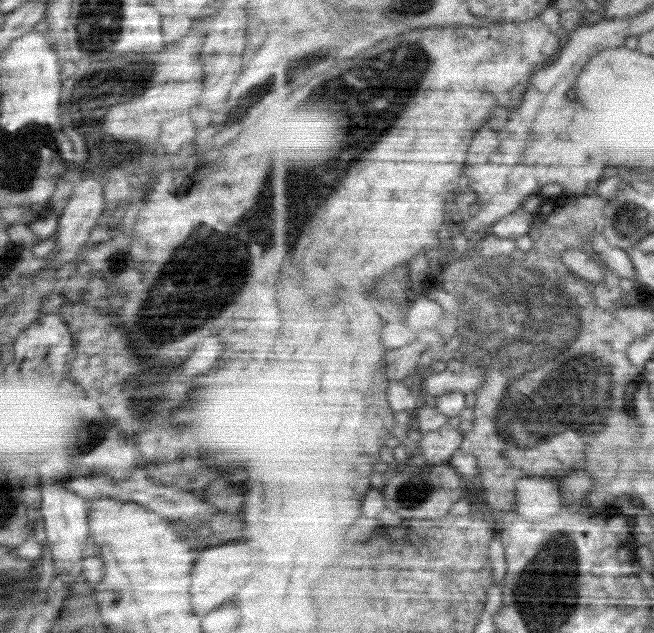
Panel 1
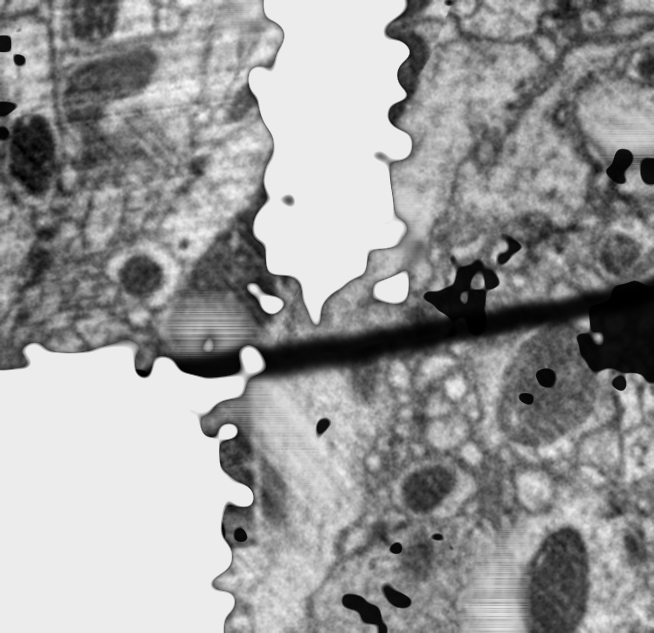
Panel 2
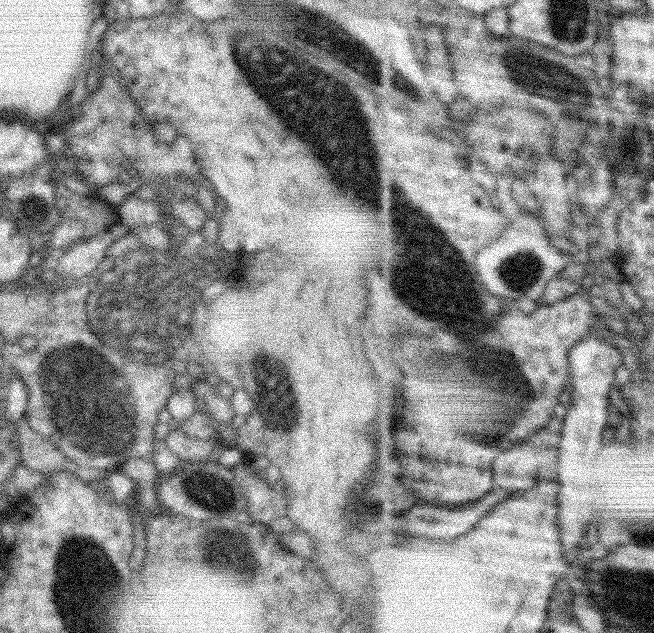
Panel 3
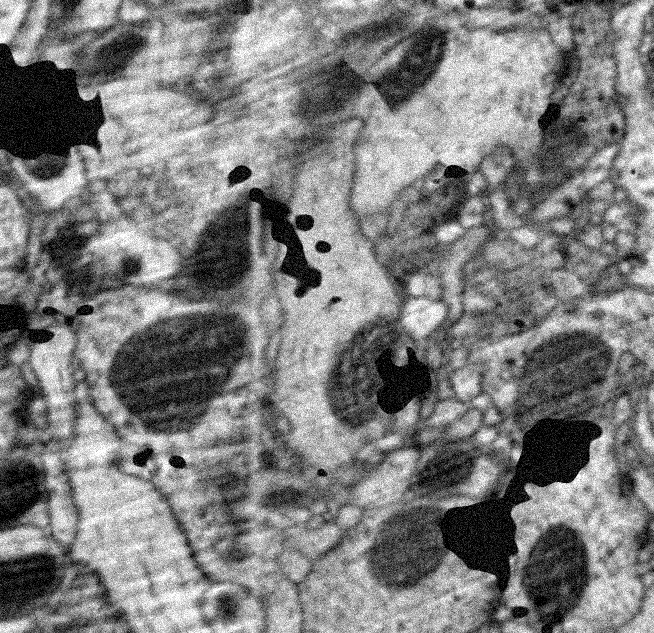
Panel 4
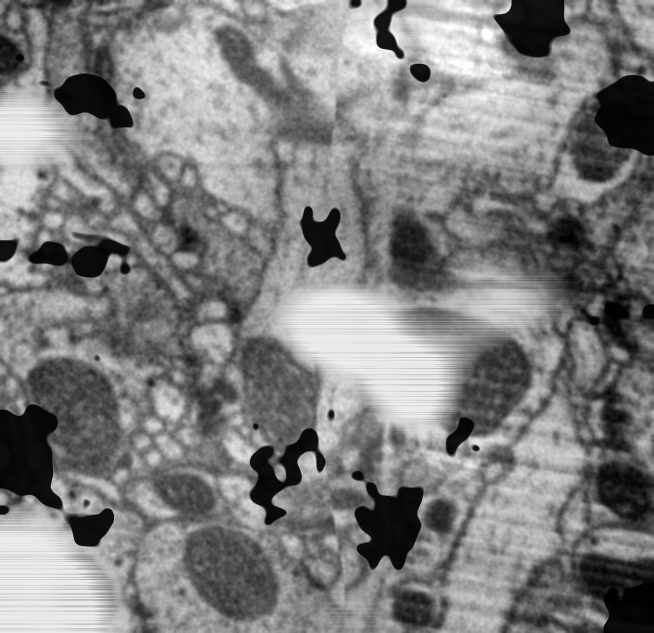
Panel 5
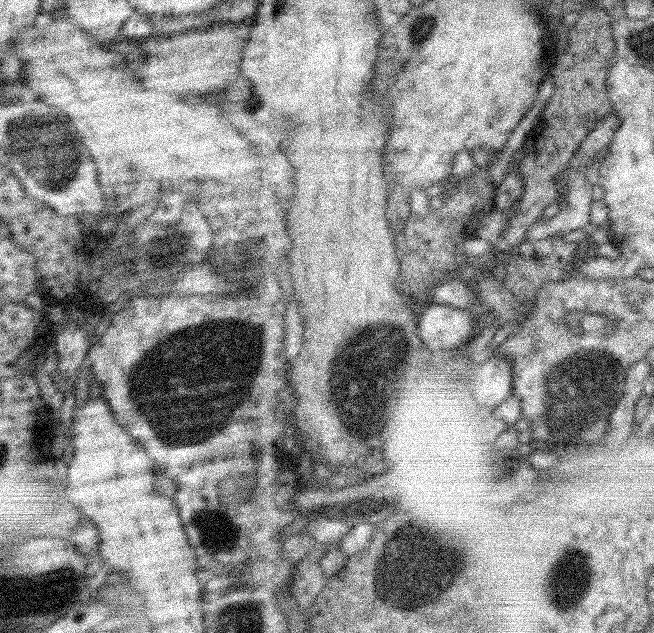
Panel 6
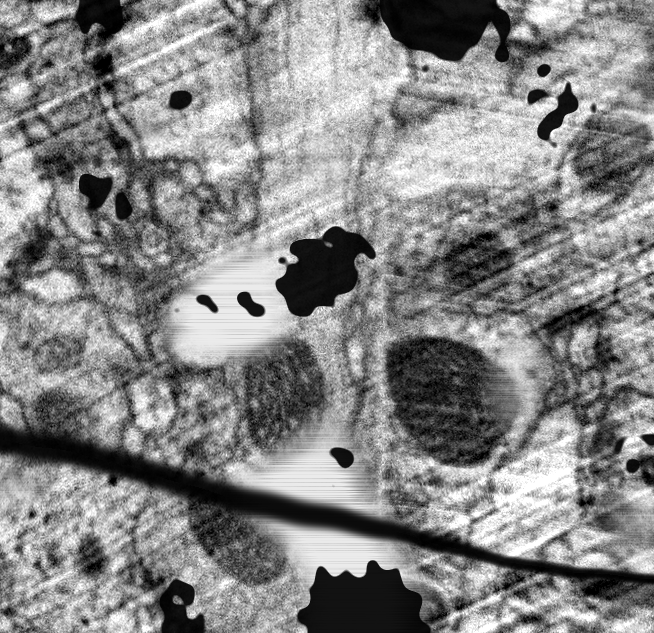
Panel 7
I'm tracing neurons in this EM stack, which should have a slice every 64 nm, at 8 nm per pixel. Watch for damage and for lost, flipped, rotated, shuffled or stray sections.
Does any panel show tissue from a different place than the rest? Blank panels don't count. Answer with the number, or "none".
none

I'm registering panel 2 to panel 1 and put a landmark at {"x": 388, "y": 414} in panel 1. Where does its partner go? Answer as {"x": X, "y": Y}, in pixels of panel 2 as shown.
{"x": 386, "y": 394}

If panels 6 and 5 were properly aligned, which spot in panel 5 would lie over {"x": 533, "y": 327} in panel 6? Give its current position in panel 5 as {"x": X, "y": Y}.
{"x": 120, "y": 340}

